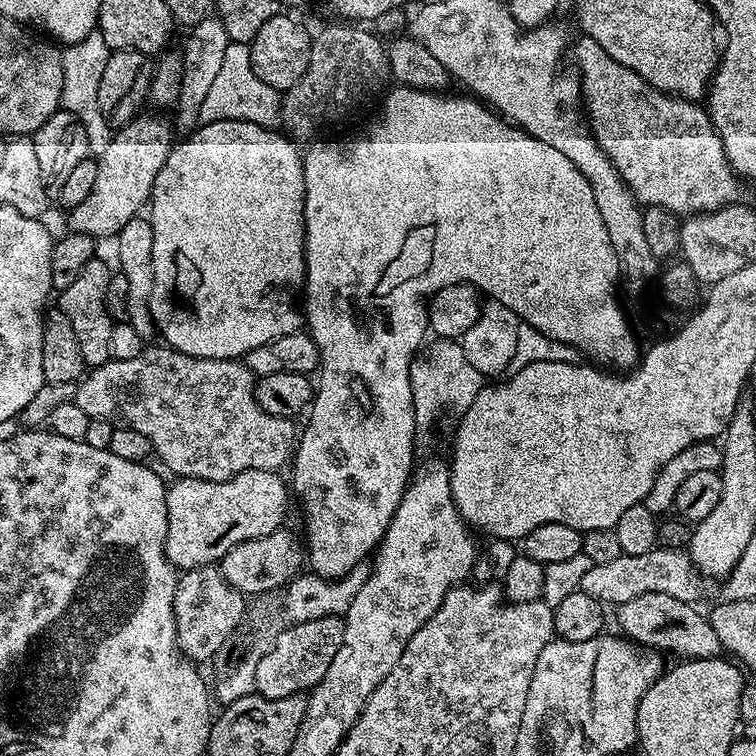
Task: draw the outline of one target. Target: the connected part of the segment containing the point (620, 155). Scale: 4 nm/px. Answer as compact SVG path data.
M581 35L579 39L580 41L577 44L575 41L574 52L576 48L576 64L580 67L581 73L579 72L579 75L582 77L582 100L586 105L588 126L591 128L593 136L596 137L598 146L602 146L602 150L610 158L610 162L614 162L618 174L622 174L626 186L630 186L630 190L635 194L641 205L650 208L665 208L681 218L690 217L695 213L714 212L718 211L719 208L735 205L741 199L739 196L742 181L736 175L731 162L728 161L722 138L716 132L716 127L712 125L712 119L708 116L707 107L691 100L683 100L680 96L668 96L665 92L659 92L654 86L650 86L650 82L646 82L638 74L634 74L634 70L622 66L622 62L614 62L614 58L610 58L610 54L606 54L606 50L602 50L602 46L598 46L598 42L594 42L594 38Z

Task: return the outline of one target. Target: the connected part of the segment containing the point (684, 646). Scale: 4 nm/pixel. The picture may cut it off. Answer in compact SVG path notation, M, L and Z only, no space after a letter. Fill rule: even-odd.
M638 594L638 598L619 604L615 612L619 631L645 649L673 652L681 661L719 657L722 649L718 634L714 634L714 626L710 626L707 615L696 607L687 600L670 598L670 594Z

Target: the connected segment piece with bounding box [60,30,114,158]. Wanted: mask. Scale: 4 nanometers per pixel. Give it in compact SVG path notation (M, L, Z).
M100 31L91 32L82 42L67 45L61 51L62 58L62 98L63 111L74 114L82 122L88 139L88 150L93 157L99 158L110 146L113 125L102 118L102 110L98 110L98 85L102 82L102 74L106 70L106 62L110 55L108 43L102 38Z

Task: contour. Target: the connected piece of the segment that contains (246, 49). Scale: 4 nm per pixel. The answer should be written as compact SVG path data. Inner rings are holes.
M229 43L222 57L222 71L216 76L206 99L202 101L200 124L219 120L245 120L275 129L280 124L280 102L282 96L277 89L266 86L258 74L254 74L250 60L250 47L246 44Z

